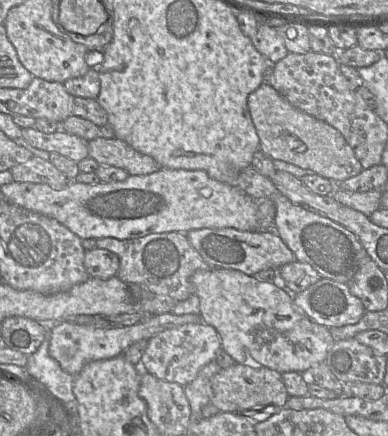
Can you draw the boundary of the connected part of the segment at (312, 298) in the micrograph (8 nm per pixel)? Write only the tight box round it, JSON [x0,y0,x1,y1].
[293,277,366,328]

